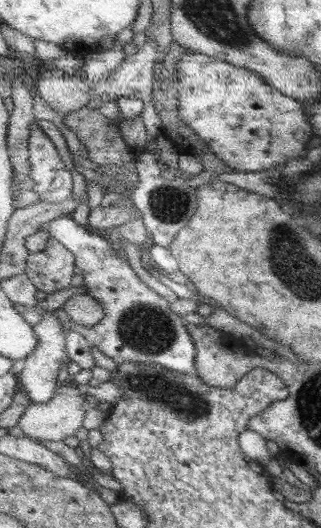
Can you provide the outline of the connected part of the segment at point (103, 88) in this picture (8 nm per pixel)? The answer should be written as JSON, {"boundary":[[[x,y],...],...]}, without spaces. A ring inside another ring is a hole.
{"boundary":[[[146,38],[145,43],[140,49],[125,58],[124,61],[104,80],[103,84],[94,84],[94,98],[112,98],[112,100],[118,100],[122,96],[128,96],[128,98],[138,98],[145,104],[145,111],[142,113],[143,123],[146,129],[147,136],[156,137],[162,133],[163,125],[156,107],[154,107],[154,86],[155,86],[155,71],[157,66],[157,60],[161,57],[159,51],[159,44],[156,39]]]}

